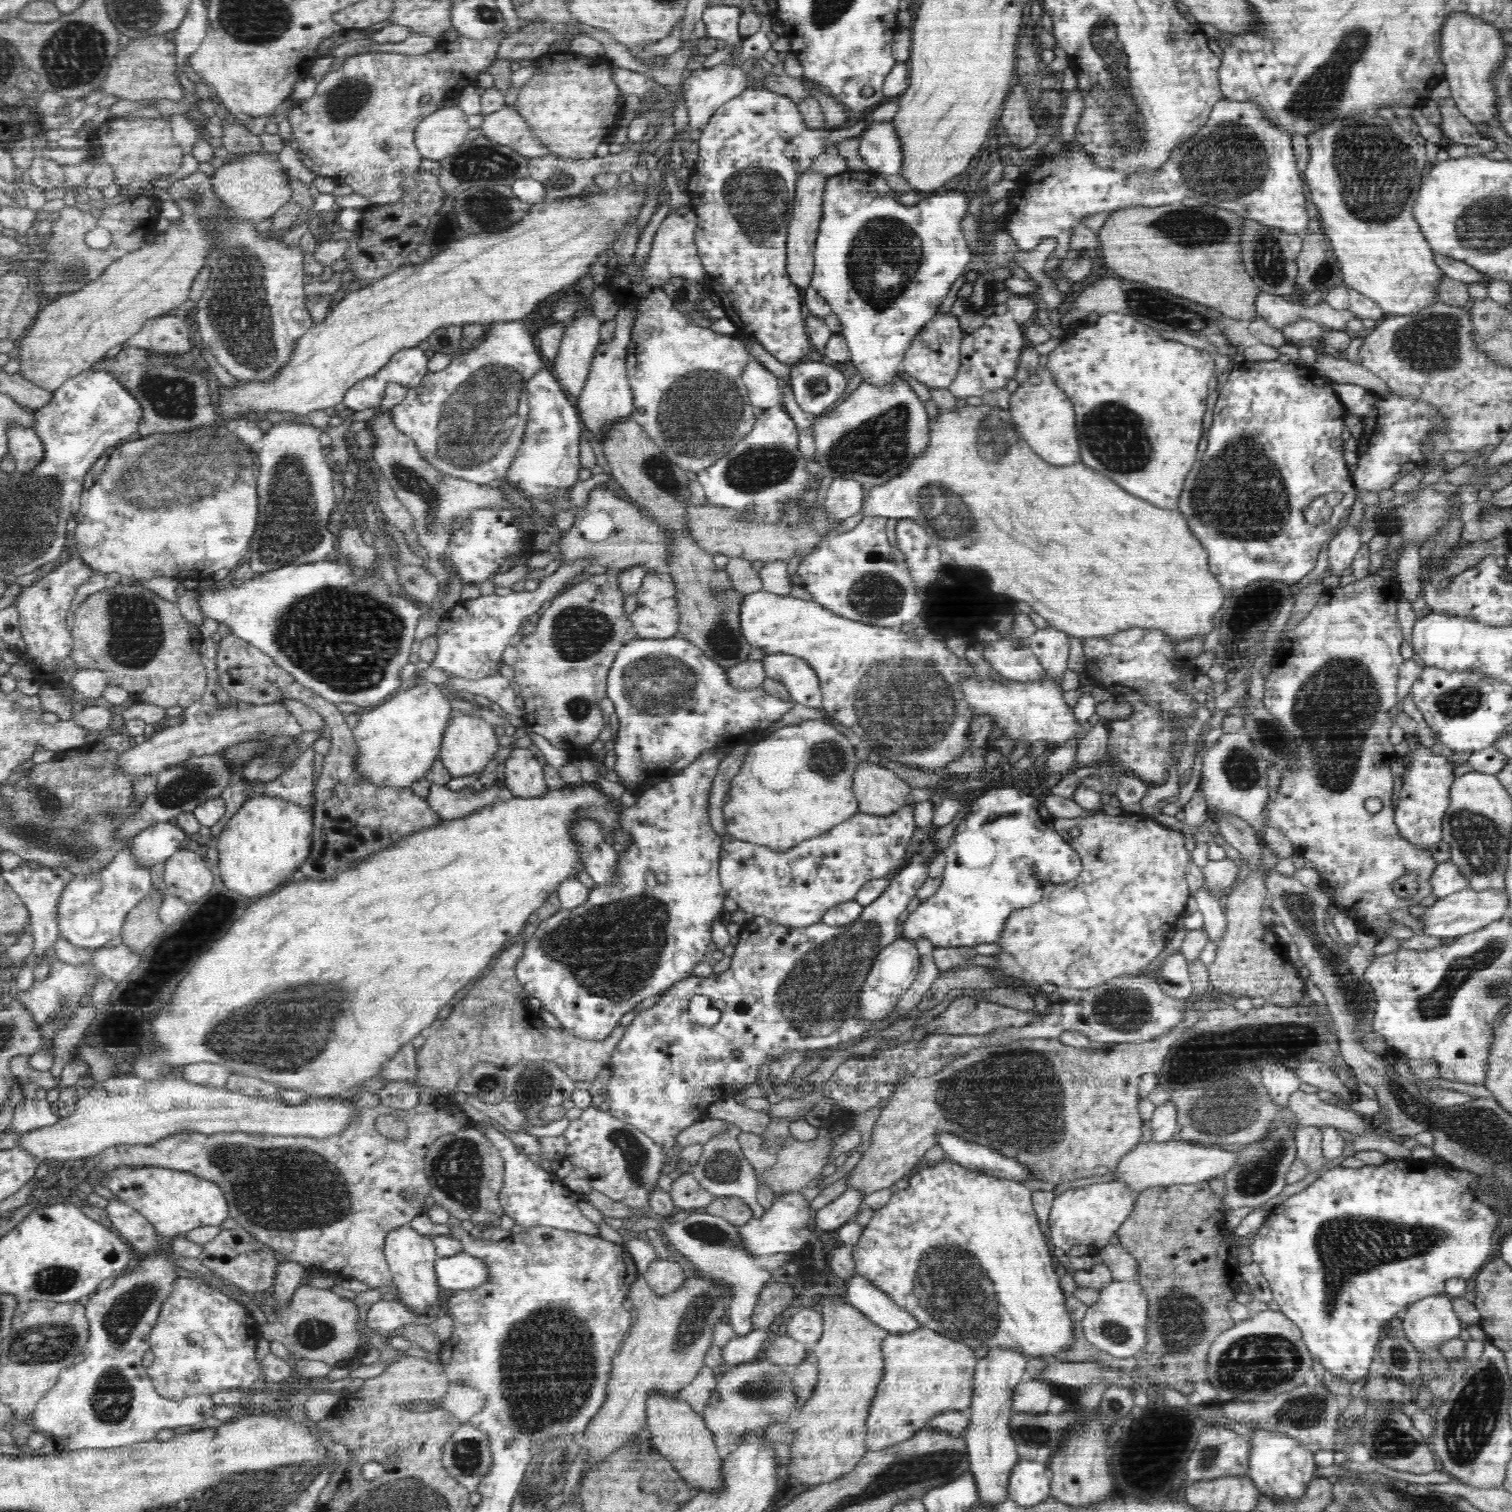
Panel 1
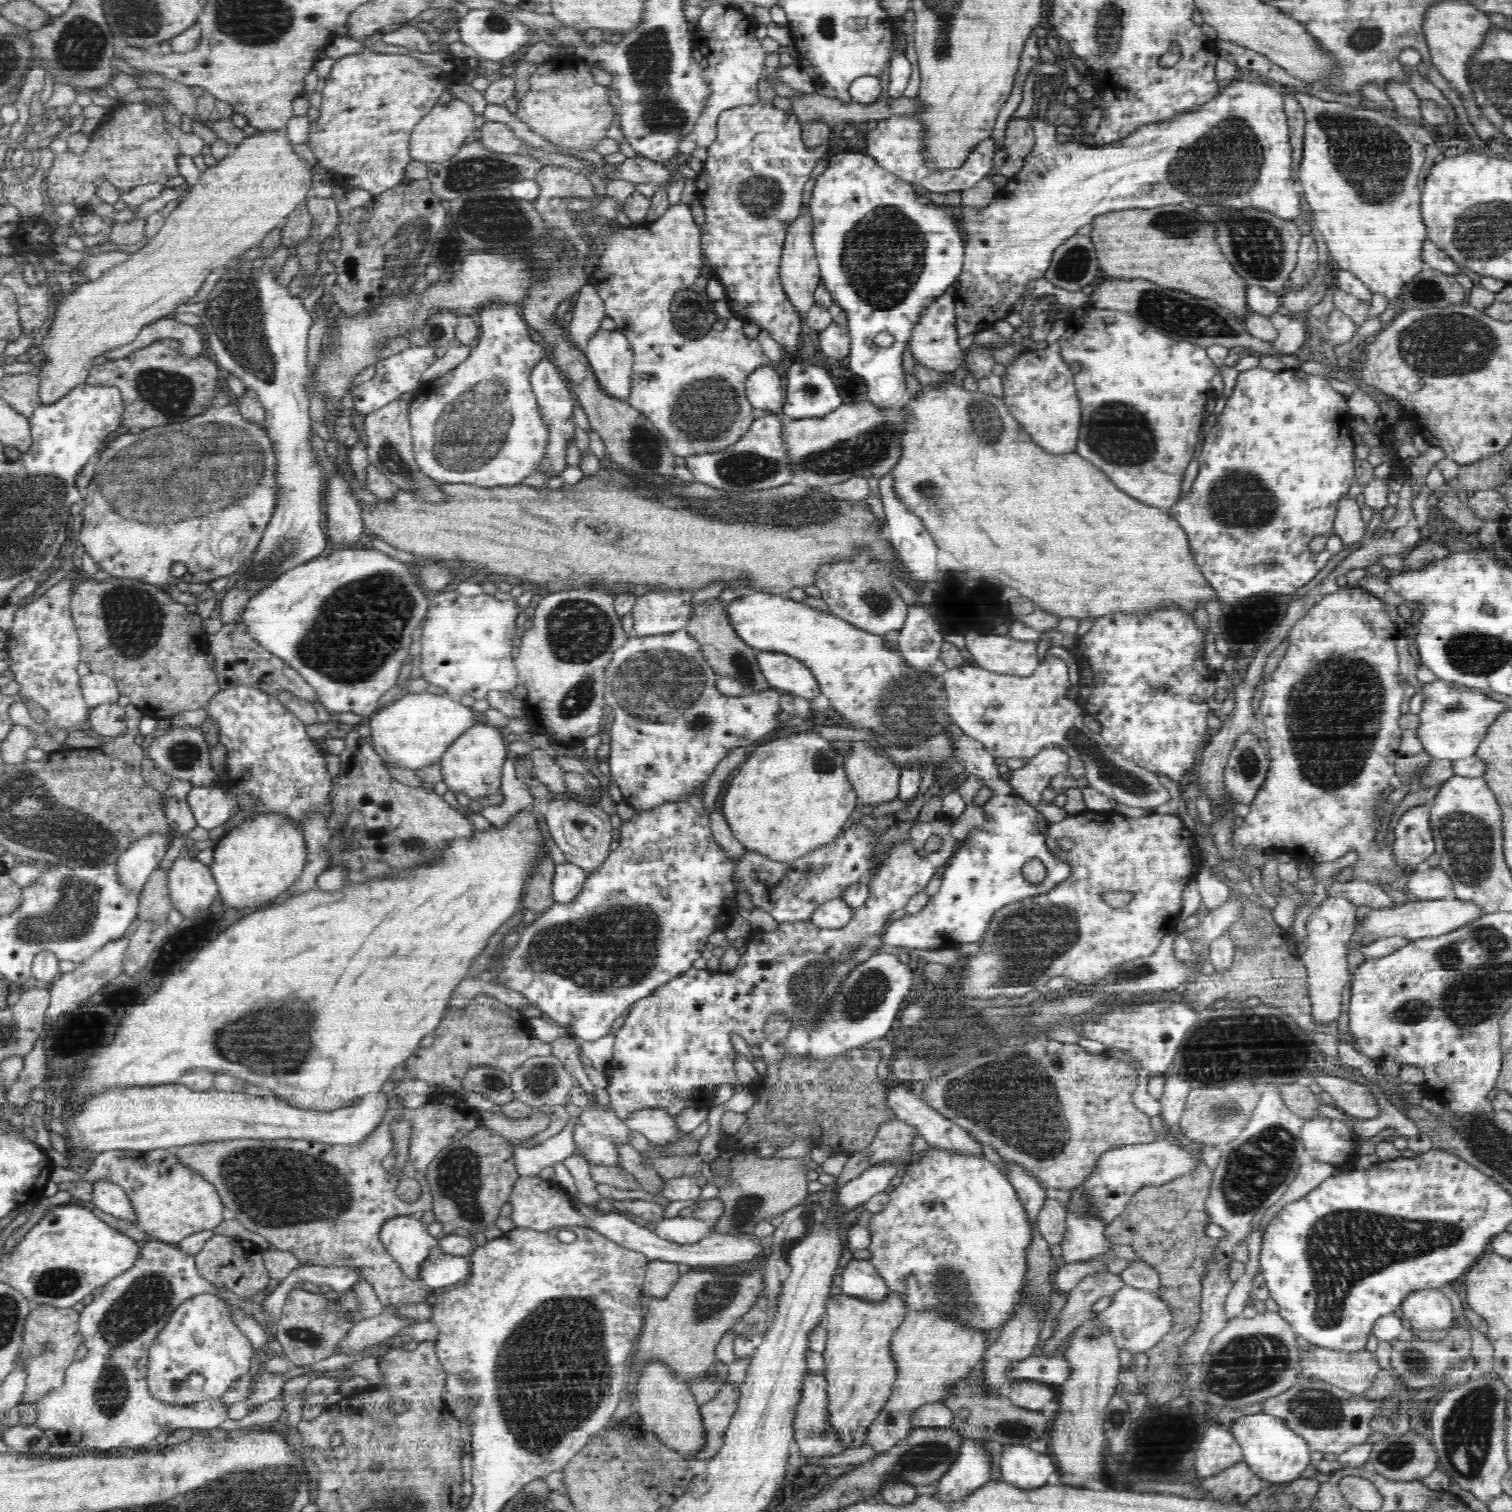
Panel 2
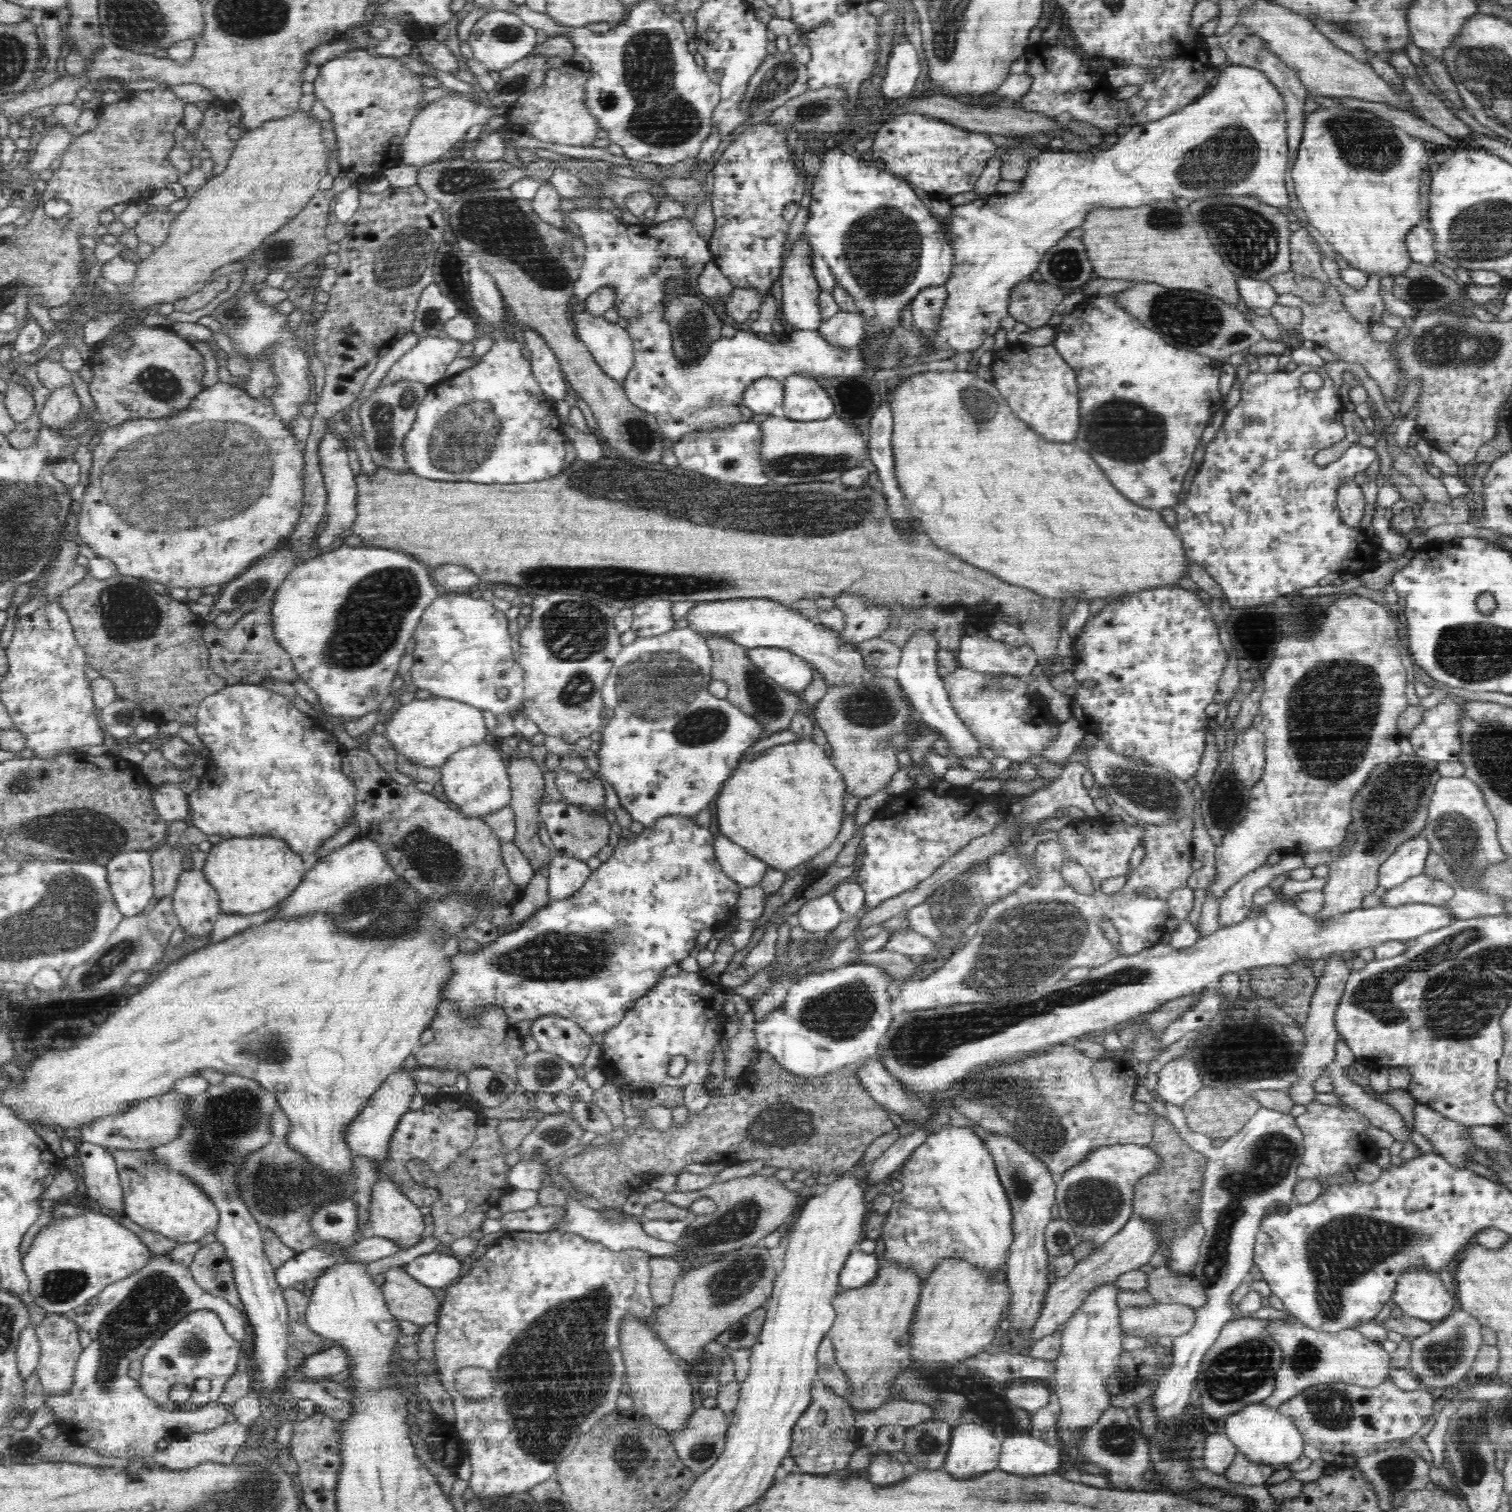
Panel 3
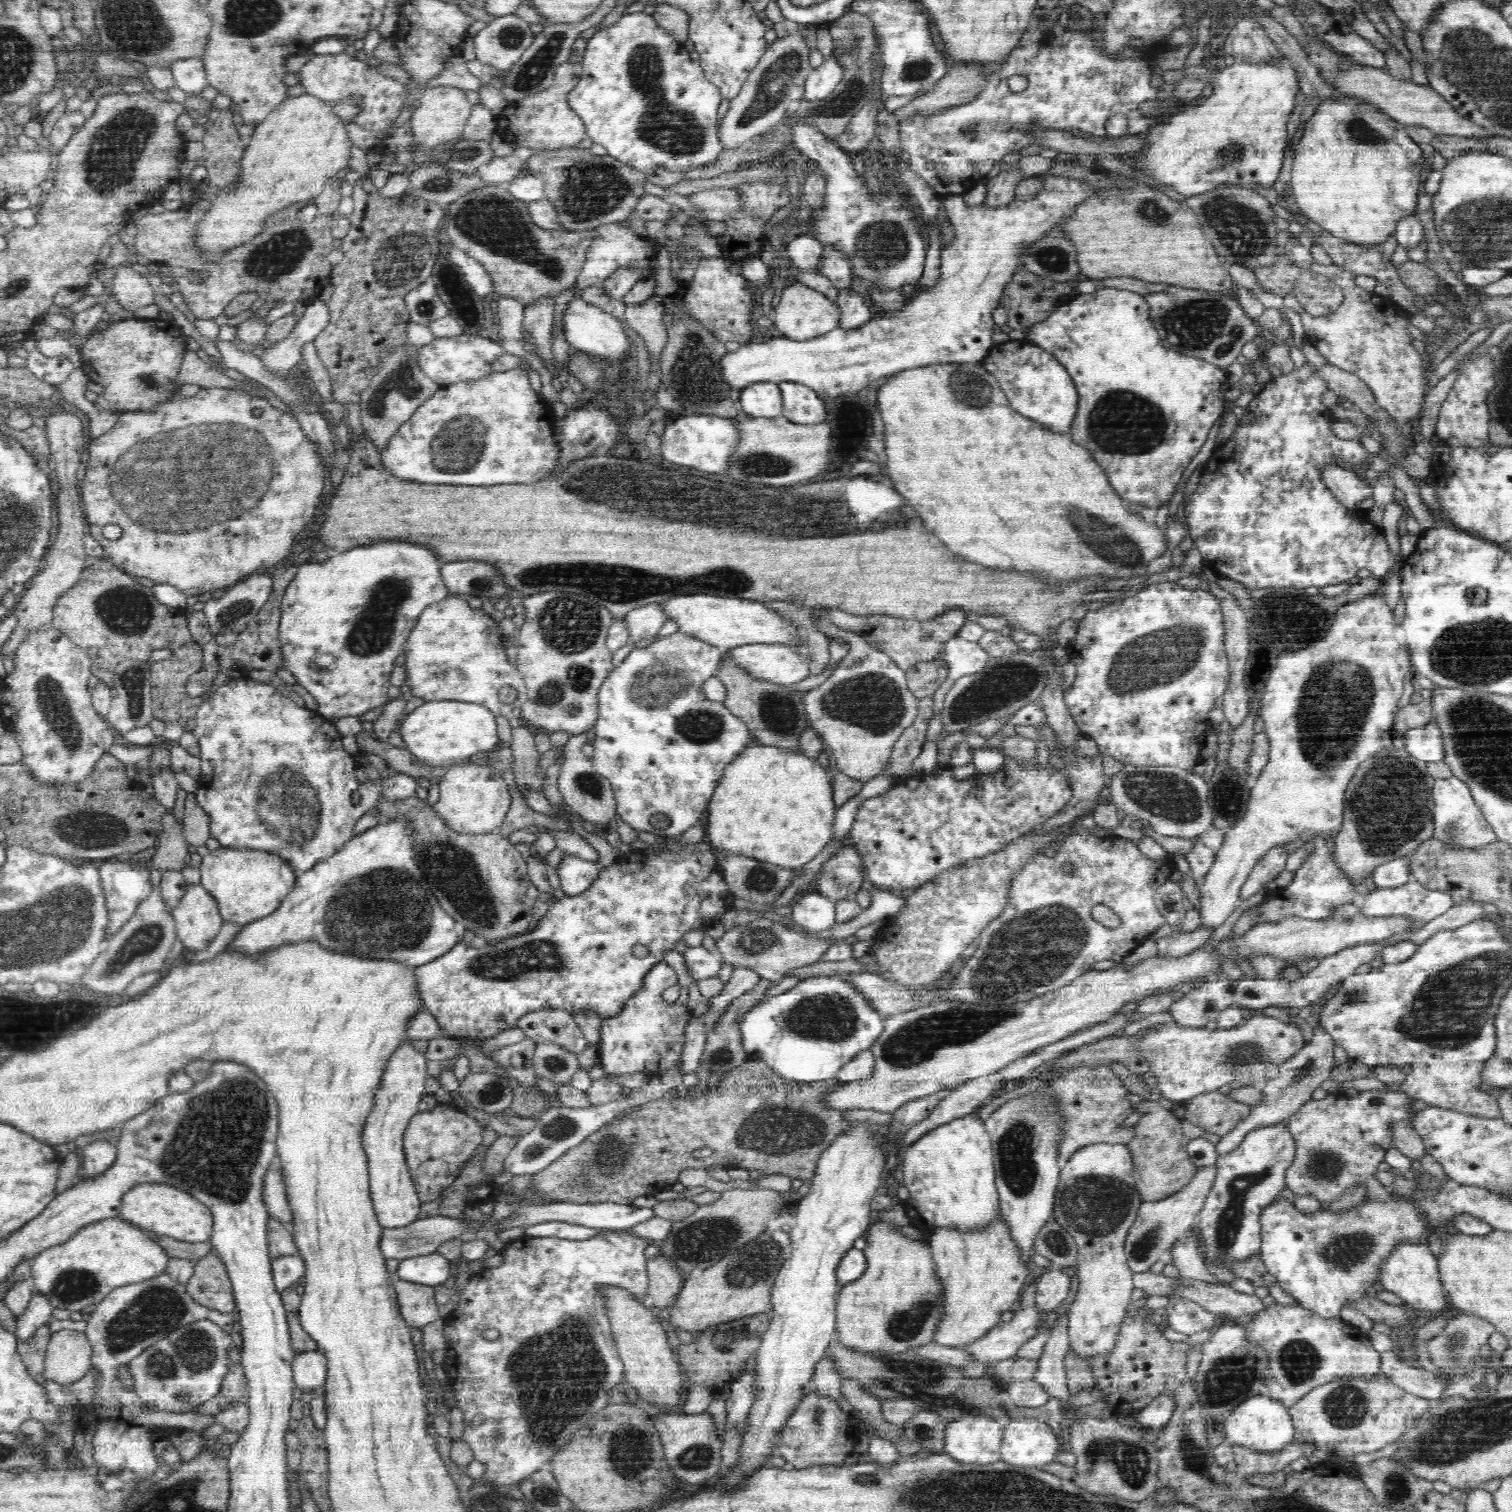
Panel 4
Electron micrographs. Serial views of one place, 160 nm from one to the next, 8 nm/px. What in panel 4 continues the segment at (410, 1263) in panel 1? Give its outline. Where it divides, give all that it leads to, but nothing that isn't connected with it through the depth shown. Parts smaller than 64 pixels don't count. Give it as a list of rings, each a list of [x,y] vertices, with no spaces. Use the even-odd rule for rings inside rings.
[[[410,1040],[390,1056],[372,1110],[362,1130],[362,1147],[368,1157],[370,1197],[376,1218],[382,1228],[406,1228],[408,1224],[418,1220],[421,1211],[423,1202],[420,1201],[410,1177],[404,1156],[403,1138],[410,1118],[419,1112],[418,1104],[422,1100],[422,1094],[425,1093],[429,1077],[426,1061],[424,1053],[418,1051]]]

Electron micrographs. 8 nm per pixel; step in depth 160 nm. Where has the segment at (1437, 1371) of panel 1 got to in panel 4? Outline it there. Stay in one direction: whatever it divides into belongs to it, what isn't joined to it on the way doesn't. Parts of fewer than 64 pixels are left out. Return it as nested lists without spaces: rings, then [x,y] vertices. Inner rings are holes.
[[[1400,1243],[1391,1255],[1387,1256],[1382,1270],[1379,1272],[1381,1288],[1394,1292],[1413,1313],[1416,1312],[1420,1318],[1426,1318],[1444,1311],[1448,1299],[1440,1280],[1437,1257],[1430,1251],[1426,1244],[1422,1243]]]

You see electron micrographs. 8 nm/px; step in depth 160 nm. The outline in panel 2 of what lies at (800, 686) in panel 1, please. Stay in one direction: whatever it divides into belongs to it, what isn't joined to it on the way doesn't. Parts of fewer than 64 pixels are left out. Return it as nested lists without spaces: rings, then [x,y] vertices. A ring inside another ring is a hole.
[[[759,651],[756,660],[764,678],[775,690],[809,701],[821,700],[817,678],[801,660],[783,652],[772,651]]]

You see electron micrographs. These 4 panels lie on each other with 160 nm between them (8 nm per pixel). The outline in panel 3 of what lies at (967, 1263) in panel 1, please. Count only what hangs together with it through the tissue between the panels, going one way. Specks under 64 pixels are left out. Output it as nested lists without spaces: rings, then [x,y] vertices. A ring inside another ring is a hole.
[[[951,1125],[931,1132],[901,1169],[903,1188],[893,1196],[882,1234],[886,1240],[885,1262],[908,1267],[922,1284],[943,1258],[970,1261],[970,1265],[984,1269],[986,1275],[997,1275],[1000,1267],[1006,1267],[1008,1248],[1013,1242],[1011,1201],[1008,1201],[1007,1191],[1000,1182],[993,1156],[972,1129]]]

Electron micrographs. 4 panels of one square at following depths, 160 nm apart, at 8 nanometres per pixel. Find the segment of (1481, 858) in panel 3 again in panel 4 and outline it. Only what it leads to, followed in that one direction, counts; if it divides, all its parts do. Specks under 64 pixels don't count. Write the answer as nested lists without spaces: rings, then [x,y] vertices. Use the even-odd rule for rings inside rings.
[[[1454,776],[1437,779],[1432,789],[1432,796],[1435,802],[1432,811],[1435,840],[1445,846],[1463,850],[1477,849],[1485,844],[1498,841],[1493,828],[1486,822],[1465,782]],[[1466,898],[1454,899],[1454,906],[1448,912],[1434,917],[1415,933],[1408,935],[1405,940],[1420,946],[1425,941],[1428,941],[1433,936],[1433,933],[1440,932],[1440,930],[1460,928],[1461,925],[1468,924],[1468,922],[1472,922],[1476,918],[1482,918],[1484,912],[1484,909],[1478,905],[1477,901]]]

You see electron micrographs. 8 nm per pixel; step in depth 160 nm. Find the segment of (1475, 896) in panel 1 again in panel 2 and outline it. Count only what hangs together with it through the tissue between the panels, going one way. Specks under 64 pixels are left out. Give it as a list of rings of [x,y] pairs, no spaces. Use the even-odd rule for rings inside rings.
[[[1454,896],[1431,901],[1407,901],[1404,904],[1395,902],[1392,908],[1372,909],[1362,920],[1356,921],[1352,939],[1356,942],[1366,936],[1376,936],[1377,939],[1400,936],[1408,941],[1414,941],[1424,937],[1436,937],[1455,931],[1482,915],[1484,915],[1483,910],[1475,901],[1458,900]]]

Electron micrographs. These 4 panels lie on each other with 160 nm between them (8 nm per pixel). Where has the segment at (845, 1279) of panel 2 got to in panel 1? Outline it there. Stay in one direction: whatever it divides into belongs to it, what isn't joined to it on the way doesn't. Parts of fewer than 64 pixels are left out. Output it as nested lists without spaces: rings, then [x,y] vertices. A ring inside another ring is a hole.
[[[860,1275],[850,1277],[845,1287],[847,1302],[889,1333],[904,1334],[920,1326],[914,1316],[898,1307],[878,1287],[868,1283],[868,1279],[860,1278]]]

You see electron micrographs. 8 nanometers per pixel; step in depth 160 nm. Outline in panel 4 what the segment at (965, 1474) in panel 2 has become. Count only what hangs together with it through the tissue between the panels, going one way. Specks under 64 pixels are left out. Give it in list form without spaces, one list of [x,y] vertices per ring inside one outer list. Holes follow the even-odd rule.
[[[984,1413],[964,1416],[947,1425],[944,1453],[958,1464],[994,1464],[1001,1461],[1002,1441],[998,1420]]]

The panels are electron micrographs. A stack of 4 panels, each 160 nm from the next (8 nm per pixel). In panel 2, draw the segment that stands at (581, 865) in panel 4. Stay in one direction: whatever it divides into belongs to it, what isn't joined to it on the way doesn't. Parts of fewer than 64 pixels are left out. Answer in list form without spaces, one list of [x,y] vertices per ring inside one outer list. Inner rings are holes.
[[[568,861],[556,865],[551,888],[553,899],[559,903],[572,902],[580,894],[586,880],[587,873],[579,866]]]

